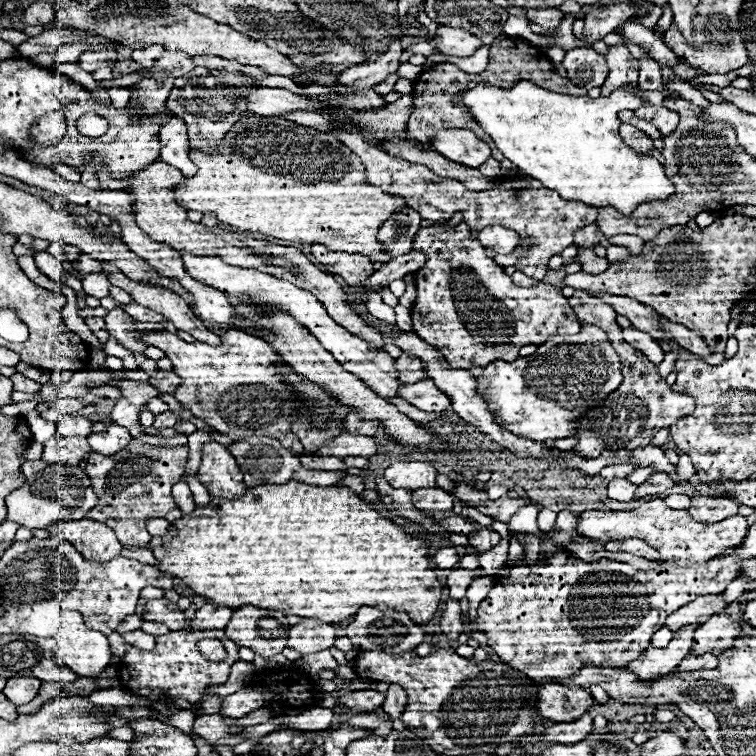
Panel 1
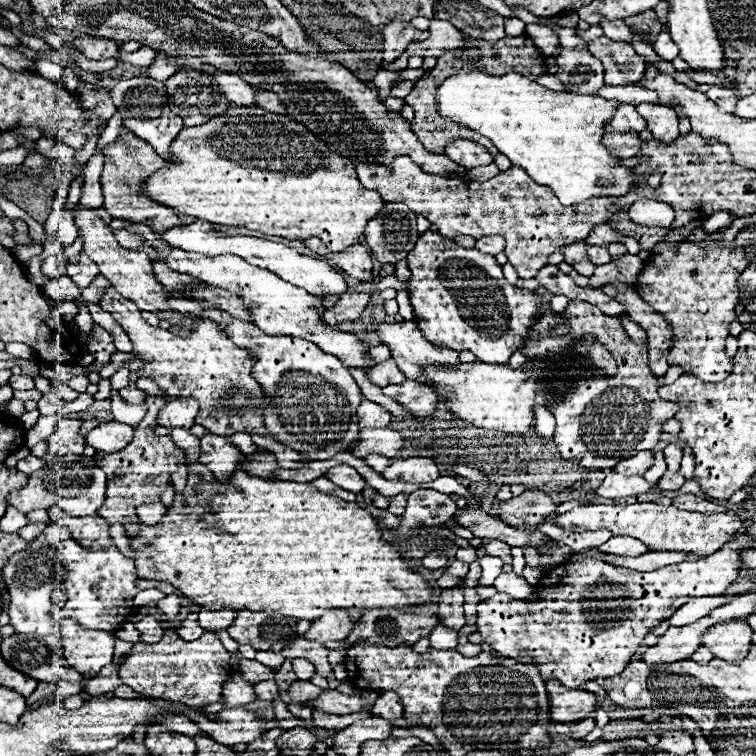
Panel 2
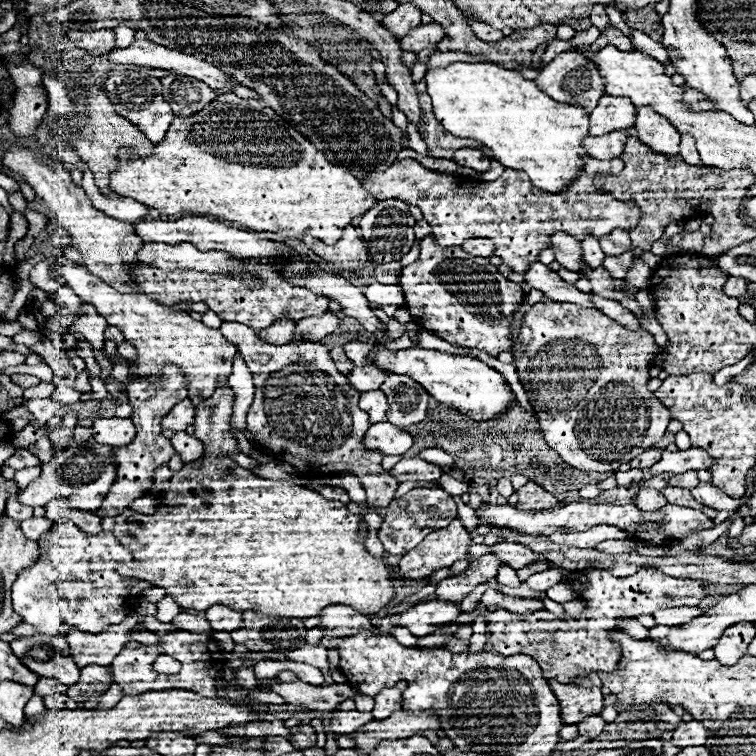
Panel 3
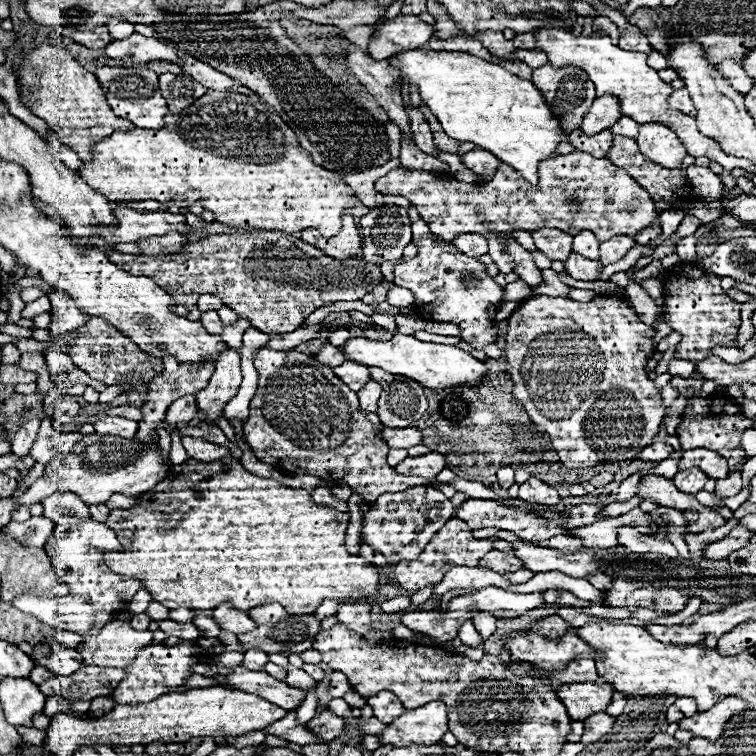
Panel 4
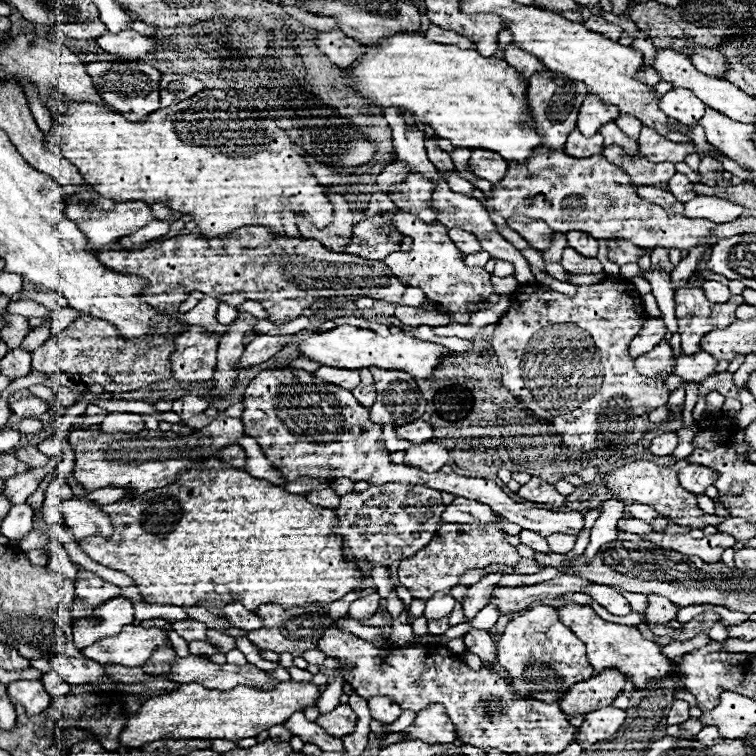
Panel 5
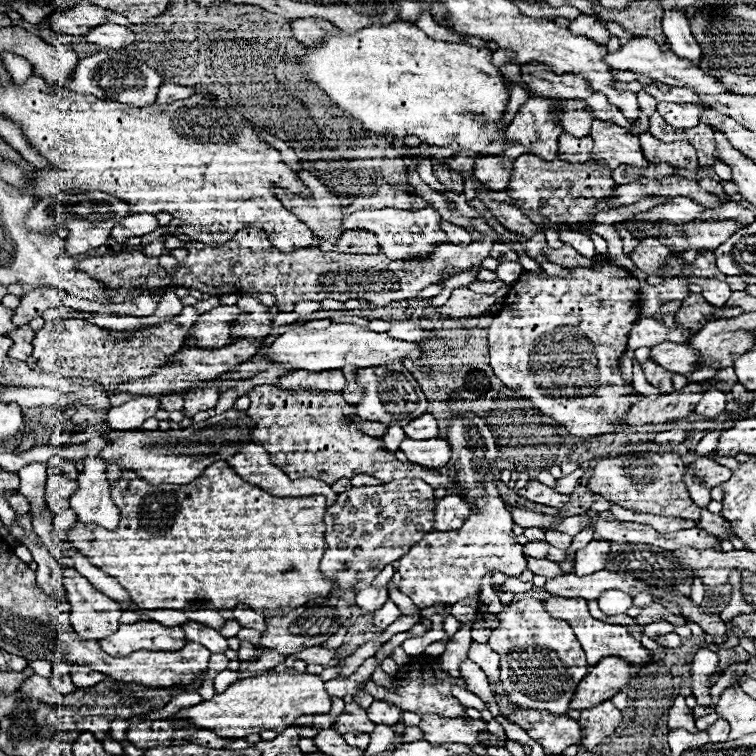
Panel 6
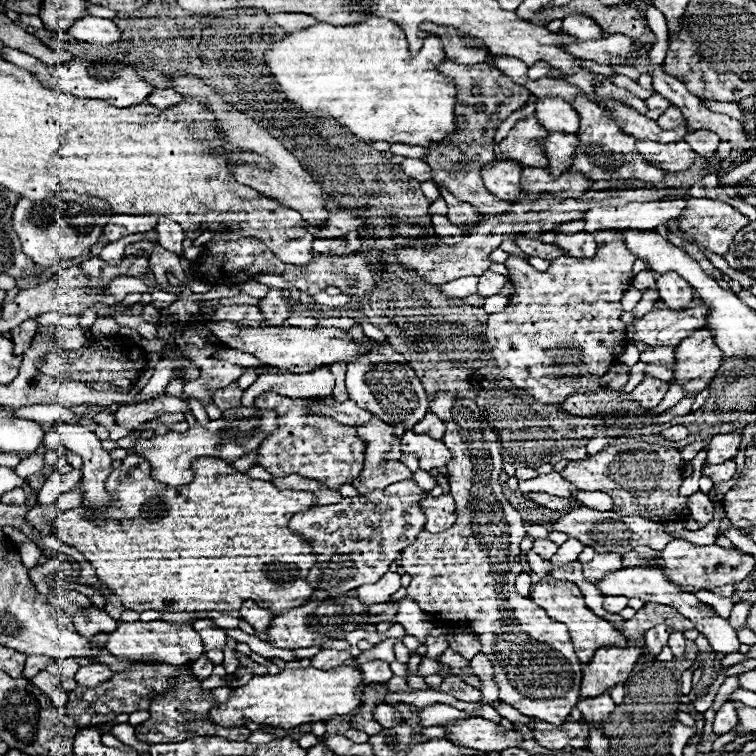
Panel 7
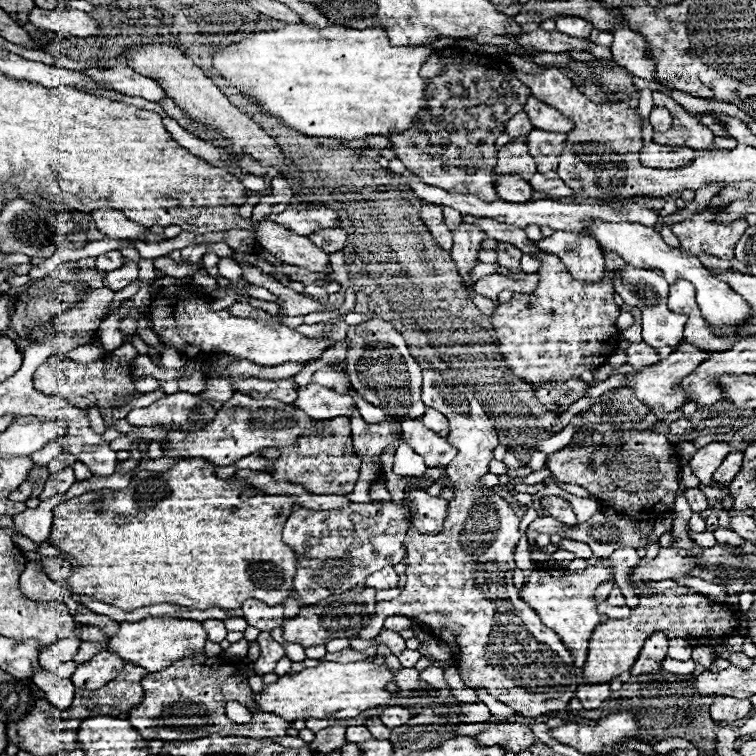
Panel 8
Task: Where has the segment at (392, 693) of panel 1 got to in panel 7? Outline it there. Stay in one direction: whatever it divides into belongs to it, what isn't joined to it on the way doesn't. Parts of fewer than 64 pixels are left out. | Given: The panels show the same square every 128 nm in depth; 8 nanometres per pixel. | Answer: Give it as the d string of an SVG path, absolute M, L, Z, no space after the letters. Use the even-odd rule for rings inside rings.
M376 704L374 718L384 728L392 728L392 726L398 726L398 724L404 722L402 716L400 716L400 712L392 704Z

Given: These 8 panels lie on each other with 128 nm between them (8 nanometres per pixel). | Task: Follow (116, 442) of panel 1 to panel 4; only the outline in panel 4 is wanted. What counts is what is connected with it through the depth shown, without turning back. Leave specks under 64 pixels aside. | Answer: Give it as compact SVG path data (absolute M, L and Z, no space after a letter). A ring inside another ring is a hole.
M104 416L94 424L98 436L120 436L120 438L134 438L138 430L138 422L120 418L120 416Z

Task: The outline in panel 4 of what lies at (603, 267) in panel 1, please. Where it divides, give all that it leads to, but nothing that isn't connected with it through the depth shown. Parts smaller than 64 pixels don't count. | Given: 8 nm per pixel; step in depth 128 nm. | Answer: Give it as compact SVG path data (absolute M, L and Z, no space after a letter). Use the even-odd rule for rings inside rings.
M540 228L532 232L532 238L540 252L544 252L552 260L566 262L572 254L572 236L566 232L560 232L556 228Z

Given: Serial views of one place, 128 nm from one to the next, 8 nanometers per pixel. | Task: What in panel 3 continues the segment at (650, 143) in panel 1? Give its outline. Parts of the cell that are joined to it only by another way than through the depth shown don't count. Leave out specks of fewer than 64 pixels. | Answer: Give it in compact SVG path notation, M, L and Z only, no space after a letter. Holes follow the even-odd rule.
M618 130L604 136L588 136L584 138L582 144L588 150L588 154L592 154L592 158L612 160L612 158L618 158L620 152L624 152L624 138L628 138L628 132Z

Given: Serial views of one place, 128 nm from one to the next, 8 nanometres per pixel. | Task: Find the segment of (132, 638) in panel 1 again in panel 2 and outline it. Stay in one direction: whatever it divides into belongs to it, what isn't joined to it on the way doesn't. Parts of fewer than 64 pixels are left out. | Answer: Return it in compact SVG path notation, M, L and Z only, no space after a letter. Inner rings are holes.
M146 618L146 620L142 620L142 622L138 622L138 624L134 624L136 626L136 630L140 632L140 640L144 640L144 642L148 642L148 644L154 644L156 640L160 640L160 636L164 634L164 630L160 628L160 624L154 620L154 618Z

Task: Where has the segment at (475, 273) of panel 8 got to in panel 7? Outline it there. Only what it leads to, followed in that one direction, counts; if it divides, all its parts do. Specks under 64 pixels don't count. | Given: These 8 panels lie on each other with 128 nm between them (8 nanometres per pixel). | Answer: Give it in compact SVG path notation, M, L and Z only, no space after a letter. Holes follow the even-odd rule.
M467 276L440 286L440 294L444 294L444 296L454 296L454 298L466 298L466 296L477 293L477 286L478 277Z

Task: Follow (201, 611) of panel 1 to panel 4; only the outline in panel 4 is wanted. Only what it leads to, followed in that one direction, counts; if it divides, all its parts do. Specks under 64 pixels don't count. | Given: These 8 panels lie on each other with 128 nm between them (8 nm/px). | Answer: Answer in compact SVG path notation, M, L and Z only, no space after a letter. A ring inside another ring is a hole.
M224 604L216 606L212 612L214 612L212 618L216 620L216 624L226 632L244 634L244 632L252 632L256 628L256 624L250 620L250 616L246 612L240 612L234 608L224 608Z

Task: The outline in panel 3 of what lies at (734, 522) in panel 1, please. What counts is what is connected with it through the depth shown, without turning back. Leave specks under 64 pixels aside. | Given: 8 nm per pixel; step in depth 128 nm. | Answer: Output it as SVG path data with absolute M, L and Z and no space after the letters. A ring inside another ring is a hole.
M572 502L572 504L566 504L564 508L552 508L552 510L542 510L542 512L518 512L514 506L508 506L508 504L482 504L478 508L478 520L480 520L480 524L494 524L498 528L512 528L516 532L532 534L532 536L550 536L552 532L582 532L582 530L590 530L594 526L606 524L606 526L616 526L616 528L632 534L638 540L654 542L654 544L682 540L690 532L714 528L714 520L694 508L666 504L660 510L646 512L646 510L640 510L634 502L624 504L624 506Z

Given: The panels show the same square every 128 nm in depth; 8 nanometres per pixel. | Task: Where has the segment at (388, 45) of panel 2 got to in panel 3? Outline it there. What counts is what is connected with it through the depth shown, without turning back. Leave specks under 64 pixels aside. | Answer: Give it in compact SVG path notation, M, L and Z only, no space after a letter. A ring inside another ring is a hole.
M400 4L392 14L384 16L382 26L396 40L400 40L400 36L404 36L404 32L412 32L412 28L416 28L416 24L420 24L420 16L422 16L422 12L416 6Z

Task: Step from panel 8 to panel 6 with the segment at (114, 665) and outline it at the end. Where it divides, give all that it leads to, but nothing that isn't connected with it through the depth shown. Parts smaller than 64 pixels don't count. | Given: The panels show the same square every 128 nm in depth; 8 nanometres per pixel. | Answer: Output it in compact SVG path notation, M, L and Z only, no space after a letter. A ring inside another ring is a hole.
M78 664L70 666L70 678L72 678L72 684L76 688L86 688L86 686L94 686L94 684L100 684L104 680L110 680L102 672L96 672L88 666L78 666Z

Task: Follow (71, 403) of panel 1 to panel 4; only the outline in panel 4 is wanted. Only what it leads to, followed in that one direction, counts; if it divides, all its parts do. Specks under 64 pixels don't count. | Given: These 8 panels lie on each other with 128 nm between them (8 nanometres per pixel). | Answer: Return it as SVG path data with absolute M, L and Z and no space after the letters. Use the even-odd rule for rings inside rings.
M34 416L30 420L24 420L24 424L14 432L14 436L12 436L12 452L16 456L26 456L28 454L32 442L36 440L40 422L42 422L42 418Z

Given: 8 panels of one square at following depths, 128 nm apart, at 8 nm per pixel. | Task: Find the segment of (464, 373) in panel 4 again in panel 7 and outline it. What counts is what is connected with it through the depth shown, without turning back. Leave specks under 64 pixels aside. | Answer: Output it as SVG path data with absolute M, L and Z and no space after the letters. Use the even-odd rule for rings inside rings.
M208 322L208 330L228 348L236 348L256 356L264 366L274 366L280 370L288 370L294 366L310 364L310 372L332 366L336 362L352 362L358 360L364 352L370 352L378 346L376 340L368 338L364 344L356 344L348 330L340 328L296 328L296 326L258 326L258 328L238 328L232 322Z

